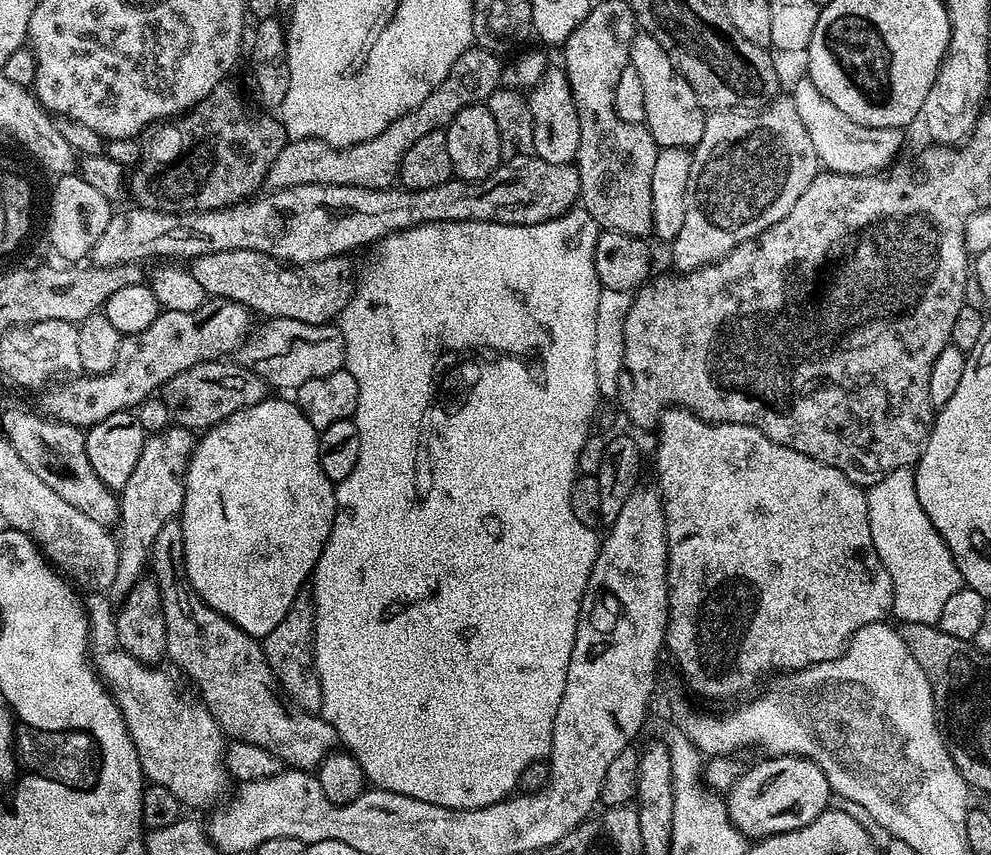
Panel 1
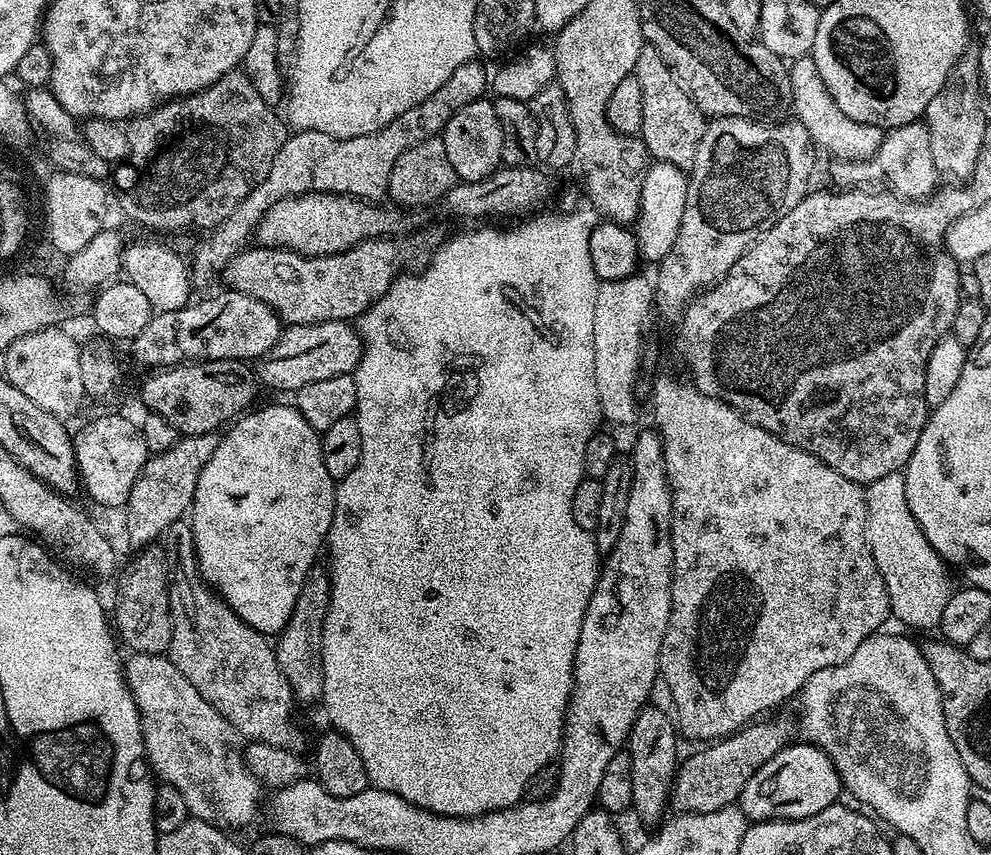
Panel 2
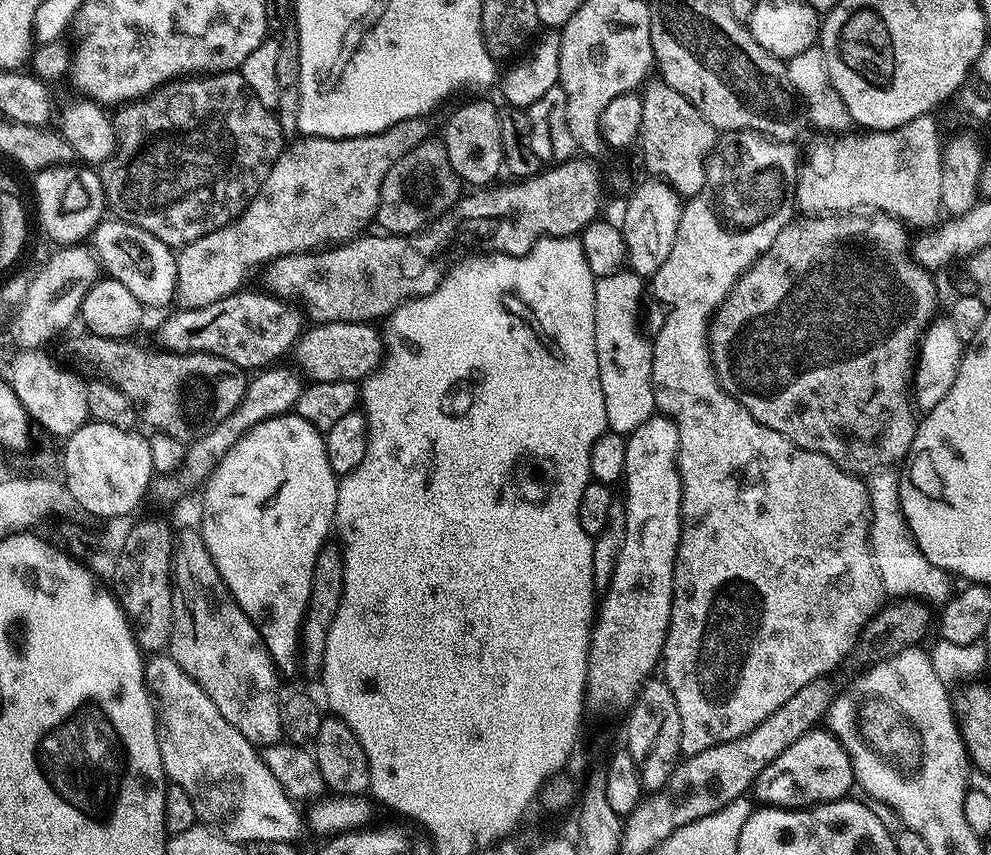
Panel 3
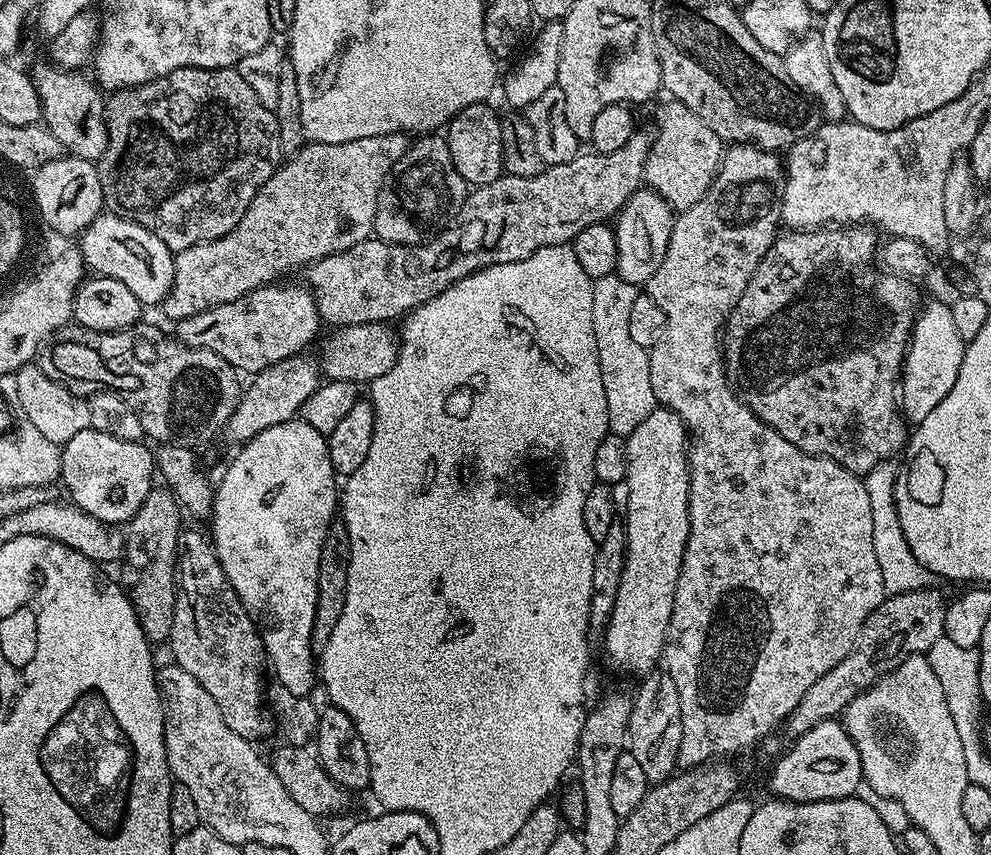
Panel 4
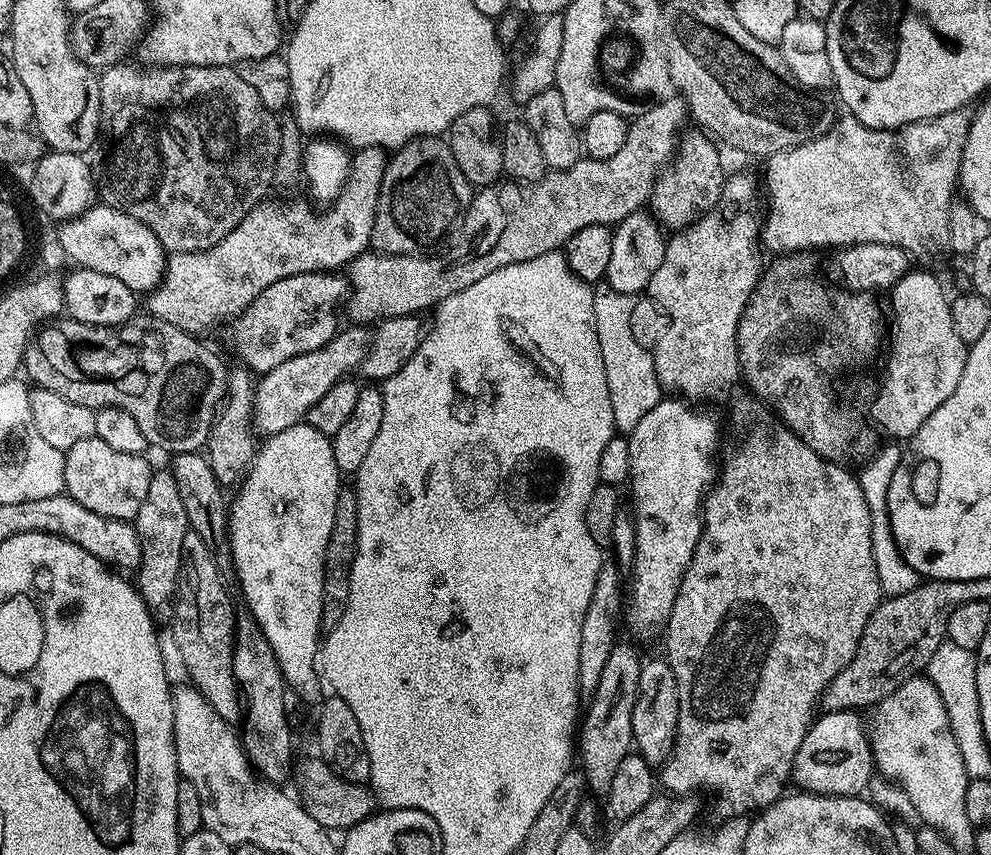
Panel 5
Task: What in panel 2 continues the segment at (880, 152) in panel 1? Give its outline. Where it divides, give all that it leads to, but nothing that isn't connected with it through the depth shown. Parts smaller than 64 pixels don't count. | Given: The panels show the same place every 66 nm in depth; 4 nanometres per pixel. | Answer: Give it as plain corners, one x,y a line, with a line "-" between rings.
811,55
799,56
791,61
788,77
792,87
791,111
798,117
800,124
806,126
817,149
825,148
836,156
844,156
840,158
871,158
878,150
878,146
882,146
886,135
885,129
854,122
854,118
842,114
830,90
826,90
822,82
822,74
818,74
818,66
814,66

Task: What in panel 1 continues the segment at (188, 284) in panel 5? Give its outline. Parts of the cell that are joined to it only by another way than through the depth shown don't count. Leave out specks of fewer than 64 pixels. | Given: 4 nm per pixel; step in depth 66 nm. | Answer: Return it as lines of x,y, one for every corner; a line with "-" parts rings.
479,46
467,48
458,58
458,62
454,62
447,78
421,104
414,106
414,110
402,114
402,118
394,118
394,122
390,122
390,126
386,126
386,130
382,130
382,134
378,134
366,142
358,142
348,148
336,148
332,144
314,138
289,139
288,143
282,146
282,150
278,150
278,158
274,158
274,166
270,166
266,181
267,187
272,190
303,184
341,184
342,186
382,189
393,187
400,175
400,163
406,150
410,150
410,146
414,146
414,142
418,142
418,138
426,138
426,134
447,128
454,118
454,114
458,114
458,110
462,110
468,104
485,103
488,95
501,87
502,61
500,62
500,60
501,57
497,53
489,52
486,48

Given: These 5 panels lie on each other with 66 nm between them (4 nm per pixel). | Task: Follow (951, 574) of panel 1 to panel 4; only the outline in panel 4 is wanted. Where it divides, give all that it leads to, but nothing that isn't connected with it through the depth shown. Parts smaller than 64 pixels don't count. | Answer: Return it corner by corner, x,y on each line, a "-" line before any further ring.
895,459
883,460
863,477
866,495
870,498
870,514
874,518
874,554
878,554
878,566
882,566
882,582
885,593
897,596
910,590
922,590
933,583
934,577
922,562
914,556
902,534
902,522
898,522
896,509
896,485
898,464

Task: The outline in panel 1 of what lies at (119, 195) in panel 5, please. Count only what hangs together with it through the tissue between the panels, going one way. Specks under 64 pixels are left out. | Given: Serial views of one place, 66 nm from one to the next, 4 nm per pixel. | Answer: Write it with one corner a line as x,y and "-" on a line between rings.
223,80
191,112
153,127
139,141
140,165
132,176
133,201
139,207
205,212
239,204
265,187
270,166
290,137
275,115
240,105
240,88
234,80

